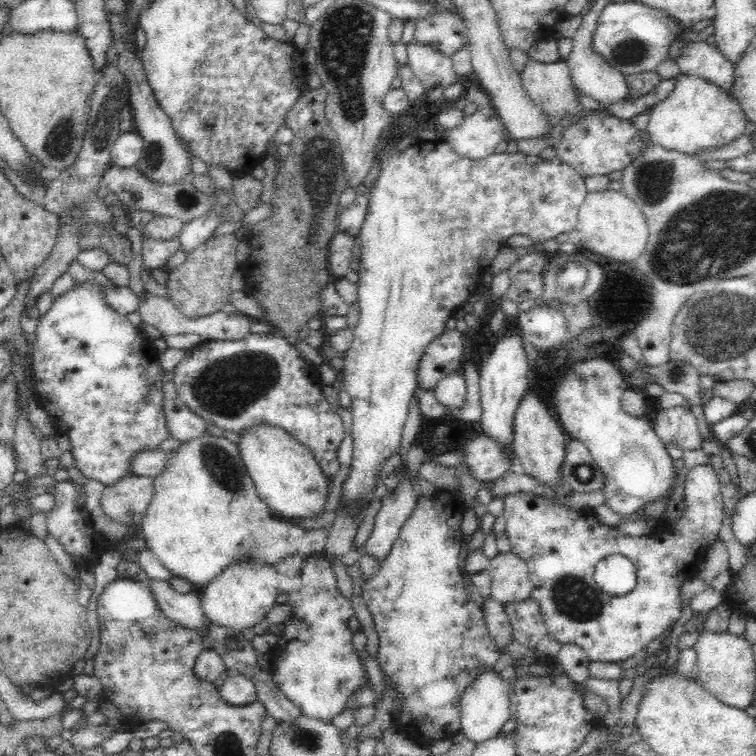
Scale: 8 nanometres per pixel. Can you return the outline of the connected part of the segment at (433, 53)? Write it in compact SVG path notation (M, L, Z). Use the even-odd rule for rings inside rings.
M415 39L406 46L406 51L408 65L414 71L414 74L421 80L426 94L438 87L447 89L451 84L454 84L454 82L460 82L466 87L466 89L468 88L465 84L467 82L466 76L461 77L456 73L456 71L454 71L454 67L452 67L452 61L449 56L438 52L431 46L424 46Z

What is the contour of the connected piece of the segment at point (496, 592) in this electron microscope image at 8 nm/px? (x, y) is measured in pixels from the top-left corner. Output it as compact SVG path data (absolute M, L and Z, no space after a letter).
M510 551L504 554L496 554L488 562L488 570L491 575L491 597L494 600L506 605L531 598L533 583L529 580L530 572L528 571L528 565L525 563L525 560L522 560Z

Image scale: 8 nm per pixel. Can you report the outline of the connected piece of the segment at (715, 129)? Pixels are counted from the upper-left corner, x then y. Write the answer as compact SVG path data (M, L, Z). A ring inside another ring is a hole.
M679 72L673 79L676 84L675 90L670 92L668 98L658 102L650 112L646 132L653 144L693 156L698 151L722 147L723 144L744 135L744 127L747 123L745 114L740 104L728 92L719 88L717 84L696 75L684 75Z

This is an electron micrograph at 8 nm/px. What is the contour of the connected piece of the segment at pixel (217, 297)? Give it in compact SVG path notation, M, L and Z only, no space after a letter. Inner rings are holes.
M233 234L216 238L212 236L186 254L184 263L173 269L168 268L170 275L165 284L167 298L186 318L200 318L202 315L218 312L229 302L228 296L233 292L230 281L234 271L239 269L237 242Z

